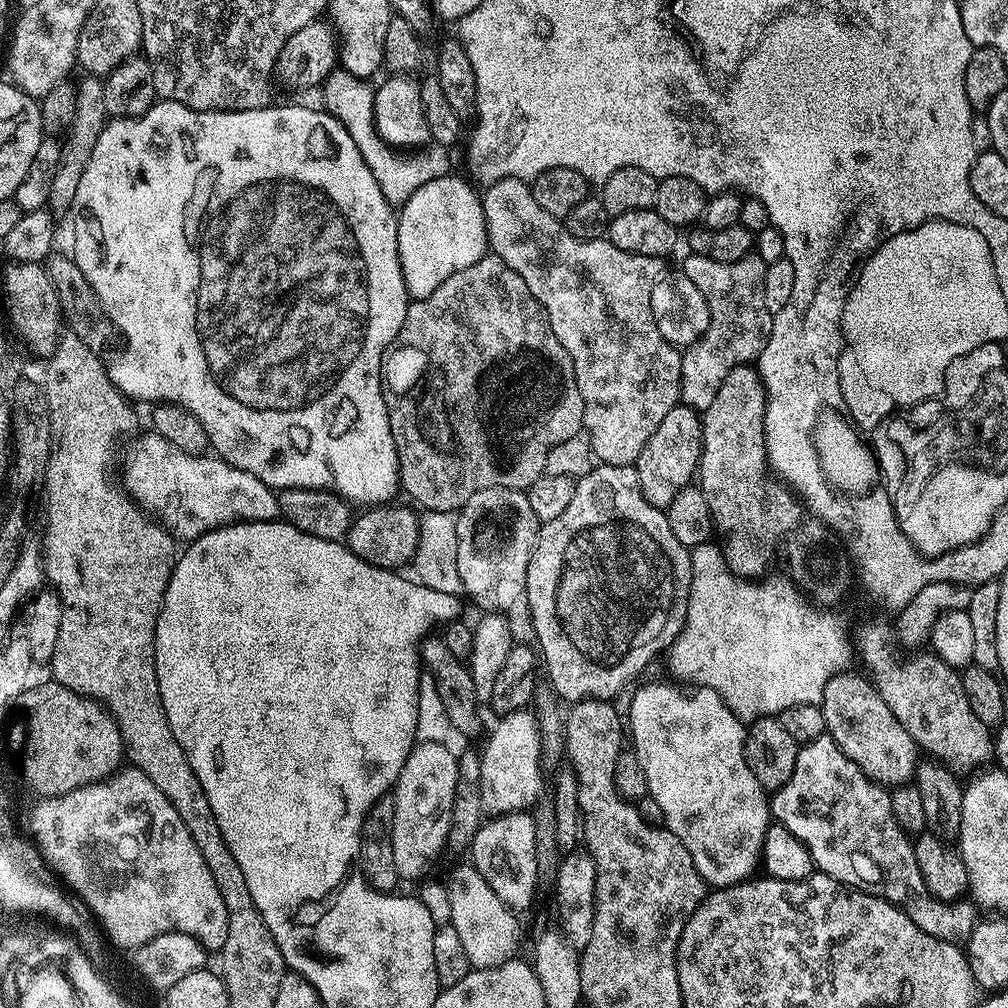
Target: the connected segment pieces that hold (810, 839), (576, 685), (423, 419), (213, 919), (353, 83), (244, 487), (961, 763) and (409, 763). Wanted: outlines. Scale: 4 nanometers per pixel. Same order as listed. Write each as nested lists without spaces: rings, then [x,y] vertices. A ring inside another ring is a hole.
[[[825,734],[801,747],[794,762],[794,774],[786,778],[782,787],[775,789],[770,796],[770,812],[775,823],[786,826],[806,847],[812,856],[813,865],[823,875],[834,878],[849,888],[869,892],[871,896],[881,896],[892,904],[903,906],[914,926],[926,930],[935,940],[948,940],[951,944],[967,941],[972,929],[978,923],[978,909],[967,899],[946,904],[934,898],[922,882],[918,862],[914,858],[913,841],[896,825],[894,810],[890,810],[890,792],[883,784],[875,784],[847,754]]]
[[[597,463],[590,474],[579,477],[575,481],[574,498],[570,498],[570,506],[558,514],[558,518],[547,521],[537,531],[536,545],[530,558],[530,566],[526,574],[526,604],[532,615],[532,628],[536,631],[536,640],[540,643],[539,655],[542,657],[542,668],[548,671],[547,683],[557,697],[564,702],[575,702],[591,698],[593,700],[611,701],[612,695],[623,686],[627,680],[632,680],[660,651],[671,649],[684,623],[684,615],[688,609],[688,595],[690,594],[690,578],[692,577],[692,558],[690,550],[674,538],[674,530],[670,530],[667,515],[661,509],[650,506],[638,486],[638,474],[631,464],[626,466],[610,466]]]
[[[486,254],[478,262],[474,262],[474,266],[466,266],[466,270],[458,270],[458,274],[450,274],[450,278],[446,278],[446,282],[442,282],[442,286],[438,286],[438,290],[434,290],[434,294],[430,294],[421,300],[412,300],[406,310],[406,318],[402,322],[402,330],[398,330],[398,334],[394,338],[394,342],[385,352],[382,362],[380,363],[380,384],[384,388],[384,401],[386,402],[386,410],[390,418],[390,434],[394,434],[394,446],[398,454],[398,466],[400,467],[400,488],[413,500],[413,505],[421,504],[421,509],[431,512],[451,512],[464,507],[464,503],[474,495],[478,490],[486,490],[487,488],[519,488],[527,490],[539,476],[545,475],[544,467],[546,466],[546,458],[550,454],[550,450],[558,444],[564,442],[566,438],[572,438],[574,434],[582,431],[584,426],[584,403],[582,402],[582,394],[578,394],[578,382],[574,378],[574,362],[572,355],[566,350],[566,346],[562,346],[562,342],[558,342],[558,338],[554,338],[554,330],[548,325],[548,318],[544,314],[543,306],[536,301],[534,294],[530,294],[530,286],[526,286],[526,282],[522,282],[522,278],[518,274],[514,274],[514,270],[510,270],[502,262],[502,258]]]
[[[124,766],[103,779],[83,784],[58,796],[45,796],[35,802],[37,804],[32,808],[32,817],[28,820],[28,828],[32,831],[31,839],[43,856],[43,863],[48,868],[52,867],[84,899],[84,902],[82,901],[83,907],[89,913],[93,912],[91,915],[98,921],[103,935],[109,941],[112,939],[120,948],[135,950],[143,946],[147,940],[152,940],[163,932],[181,932],[193,936],[209,953],[219,953],[220,949],[224,947],[228,933],[228,915],[226,914],[226,902],[222,902],[222,894],[218,894],[218,885],[214,882],[214,874],[210,874],[210,869],[206,867],[206,862],[202,859],[202,850],[198,850],[198,846],[194,846],[194,838],[190,838],[190,830],[186,830],[186,822],[182,822],[178,810],[174,810],[174,806],[168,801],[166,794],[162,790],[158,790],[158,786],[154,786],[154,782],[150,782],[150,778],[146,778],[146,774],[142,770]]]
[[[336,70],[323,81],[323,107],[331,112],[337,120],[346,126],[350,138],[354,138],[354,146],[362,154],[366,166],[370,166],[370,174],[374,174],[374,182],[378,182],[378,190],[393,206],[402,206],[414,194],[414,190],[422,190],[426,182],[434,182],[438,178],[449,175],[453,171],[452,160],[448,157],[449,149],[443,144],[429,142],[415,150],[397,150],[376,133],[376,115],[374,114],[374,88],[367,79],[351,76],[346,71]]]
[[[145,431],[145,436],[140,436],[128,449],[124,452],[124,484],[122,488],[127,495],[131,496],[145,512],[151,514],[159,523],[172,535],[177,541],[191,542],[199,538],[202,534],[213,532],[216,528],[223,528],[226,524],[235,524],[237,522],[247,522],[250,520],[275,520],[279,515],[279,508],[276,502],[276,492],[266,486],[266,482],[262,482],[258,478],[254,478],[254,474],[250,474],[246,470],[238,470],[234,466],[230,466],[219,456],[215,454],[205,454],[203,456],[195,456],[194,454],[186,454],[182,450],[178,450],[178,446],[170,446],[170,442],[166,442],[166,438],[162,438],[154,431]]]
[[[924,654],[915,655],[918,657],[904,665],[894,657],[888,666],[875,668],[870,673],[872,683],[886,706],[894,710],[894,718],[898,718],[906,734],[914,738],[921,753],[929,752],[932,755],[929,757],[956,774],[972,774],[983,769],[987,765],[984,763],[993,759],[994,736],[982,718],[970,710],[970,698],[966,698],[961,673],[939,660],[935,654],[920,655]]]
[[[420,742],[413,747],[390,793],[394,798],[390,839],[394,846],[394,866],[401,881],[418,879],[439,854],[445,836],[442,817],[452,807],[454,782],[458,782],[458,756],[449,745]]]

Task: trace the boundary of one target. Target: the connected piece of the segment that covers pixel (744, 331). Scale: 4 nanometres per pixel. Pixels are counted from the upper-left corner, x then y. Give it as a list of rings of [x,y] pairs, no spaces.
[[[747,254],[737,261],[718,262],[712,258],[686,255],[682,274],[702,290],[706,306],[710,310],[710,326],[683,349],[680,357],[680,399],[690,408],[703,410],[714,402],[718,386],[734,370],[743,364],[759,361],[762,350],[770,338],[773,312],[766,310],[766,298],[762,294],[764,275],[768,269],[762,257]]]

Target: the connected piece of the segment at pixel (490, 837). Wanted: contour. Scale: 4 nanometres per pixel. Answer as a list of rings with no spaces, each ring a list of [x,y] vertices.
[[[527,811],[485,819],[470,842],[471,848],[471,864],[508,908],[520,914],[523,908],[531,906],[532,898],[538,892],[538,865],[535,861],[535,824]]]

